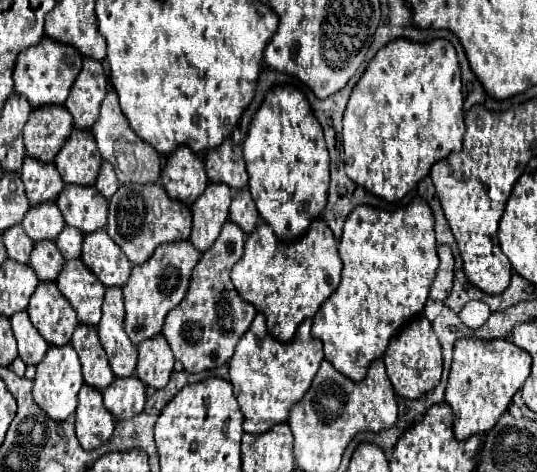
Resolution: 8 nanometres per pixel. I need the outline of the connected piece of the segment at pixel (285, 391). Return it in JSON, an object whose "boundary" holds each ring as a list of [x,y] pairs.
{"boundary":[[[256,313],[250,329],[240,337],[230,367],[230,381],[234,385],[234,397],[244,413],[244,431],[258,435],[276,423],[288,421],[288,411],[308,391],[320,361],[324,359],[322,341],[310,333],[312,319],[304,319],[292,341],[276,341],[266,329],[266,319]]]}

